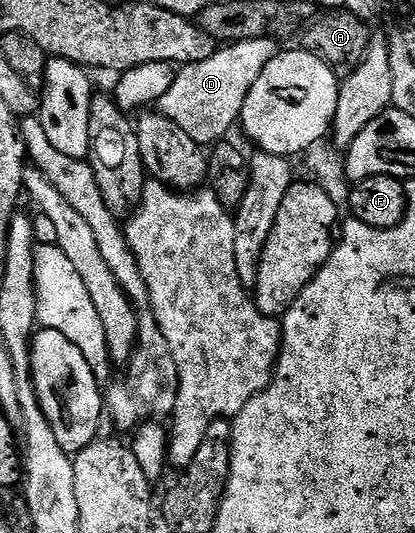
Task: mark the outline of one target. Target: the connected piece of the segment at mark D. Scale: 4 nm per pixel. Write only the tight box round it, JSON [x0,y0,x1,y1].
[159,38,279,146]

